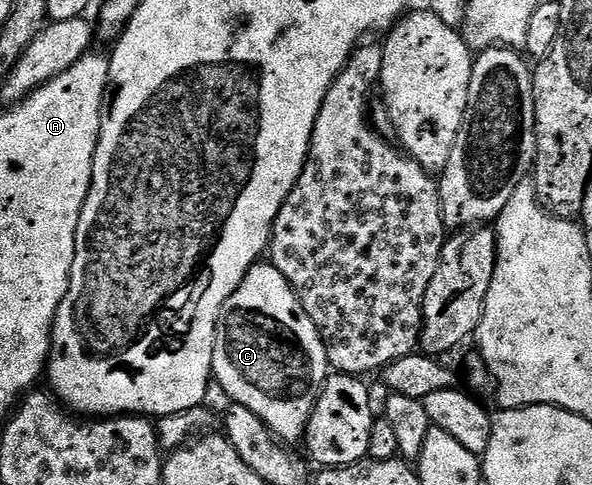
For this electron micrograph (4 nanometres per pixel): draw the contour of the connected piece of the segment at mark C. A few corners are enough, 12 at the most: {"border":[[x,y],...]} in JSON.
{"border":[[255,264],[228,296],[213,377],[275,438],[306,432],[326,342]]}

